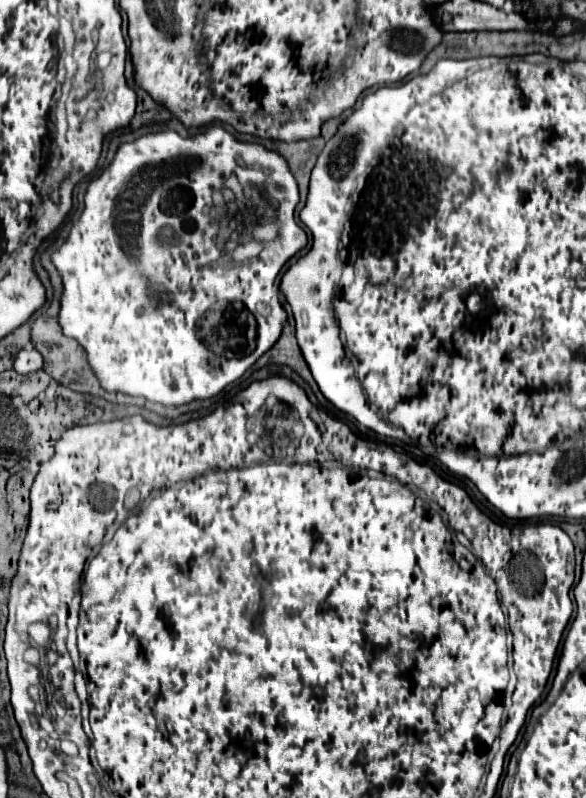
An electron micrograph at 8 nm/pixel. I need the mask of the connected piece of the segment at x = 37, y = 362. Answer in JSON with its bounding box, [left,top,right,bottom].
[13,349,43,375]

